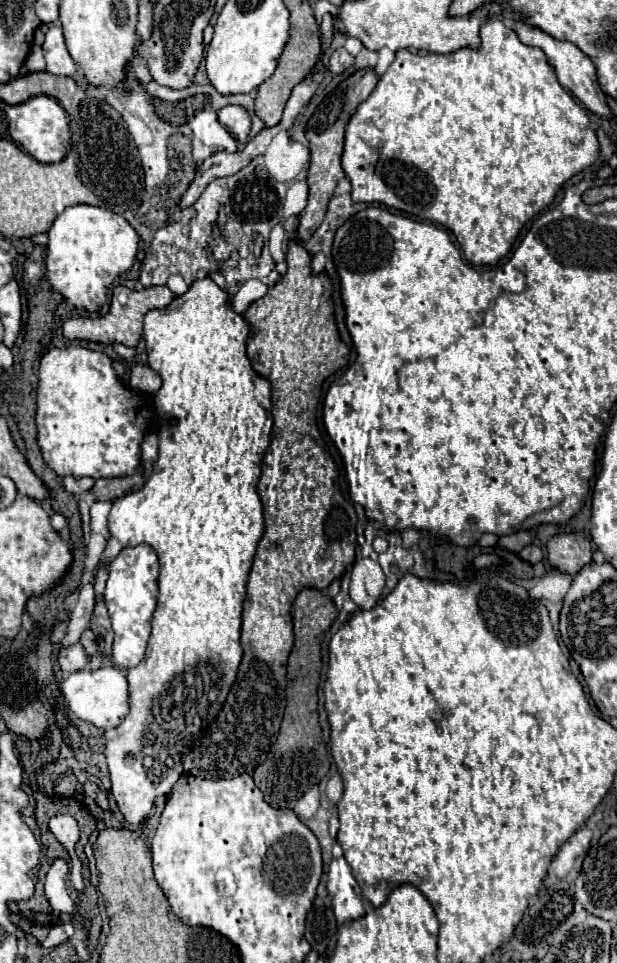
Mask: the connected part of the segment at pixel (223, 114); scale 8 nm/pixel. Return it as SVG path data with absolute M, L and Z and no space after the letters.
M226 106L218 110L218 122L242 144L250 132L250 116L242 106Z

